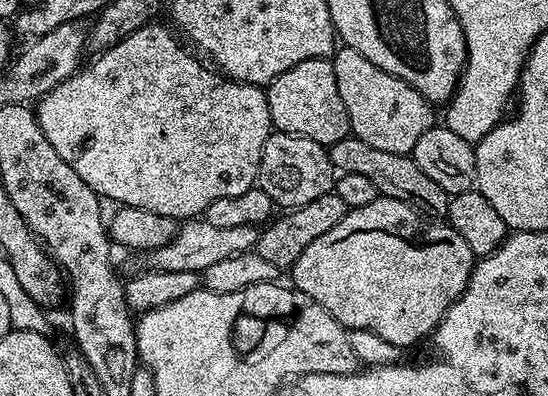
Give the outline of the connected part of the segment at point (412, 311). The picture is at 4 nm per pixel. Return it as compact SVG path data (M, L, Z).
M383 196L370 200L370 204L362 204L362 208L349 210L346 216L342 216L342 220L338 224L334 224L334 228L330 228L330 232L318 236L318 240L314 240L314 244L309 244L306 247L306 252L302 252L302 256L298 256L298 260L290 268L291 285L295 289L301 290L306 296L310 296L310 300L322 304L322 308L326 308L326 312L330 312L330 316L334 316L334 320L341 322L345 330L349 332L369 330L370 333L377 334L382 341L389 342L392 346L412 346L415 342L422 341L427 334L429 337L439 326L448 309L466 288L468 277L472 275L474 265L474 255L470 252L470 244L466 244L466 240L462 240L462 236L458 236L458 232L454 232L452 226L447 224L423 226L420 221L422 221L421 215L413 210L408 203Z

